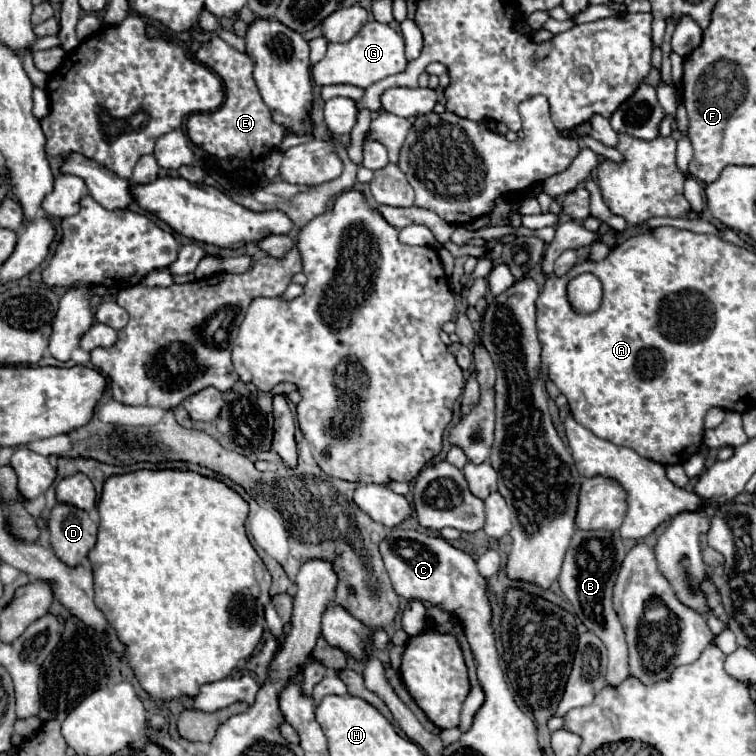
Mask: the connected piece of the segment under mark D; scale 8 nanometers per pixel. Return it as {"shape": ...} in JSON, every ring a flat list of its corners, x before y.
{"shape":[[57,503,49,515,51,547,67,565,79,565,93,549,97,539,97,523,69,503]]}

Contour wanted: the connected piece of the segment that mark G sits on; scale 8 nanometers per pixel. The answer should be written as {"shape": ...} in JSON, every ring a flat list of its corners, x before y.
{"shape":[[369,21,347,45,345,43,329,43,327,55,323,61,311,67,313,81,323,85,355,85,361,89,367,89,369,85,389,77,403,73,407,69,407,57,405,57,405,43,403,37,391,27,377,21]]}

